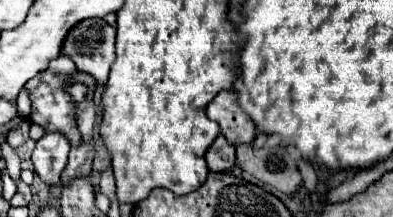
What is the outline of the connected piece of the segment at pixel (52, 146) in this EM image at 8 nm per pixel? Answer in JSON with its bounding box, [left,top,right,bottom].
[31,133,69,187]

